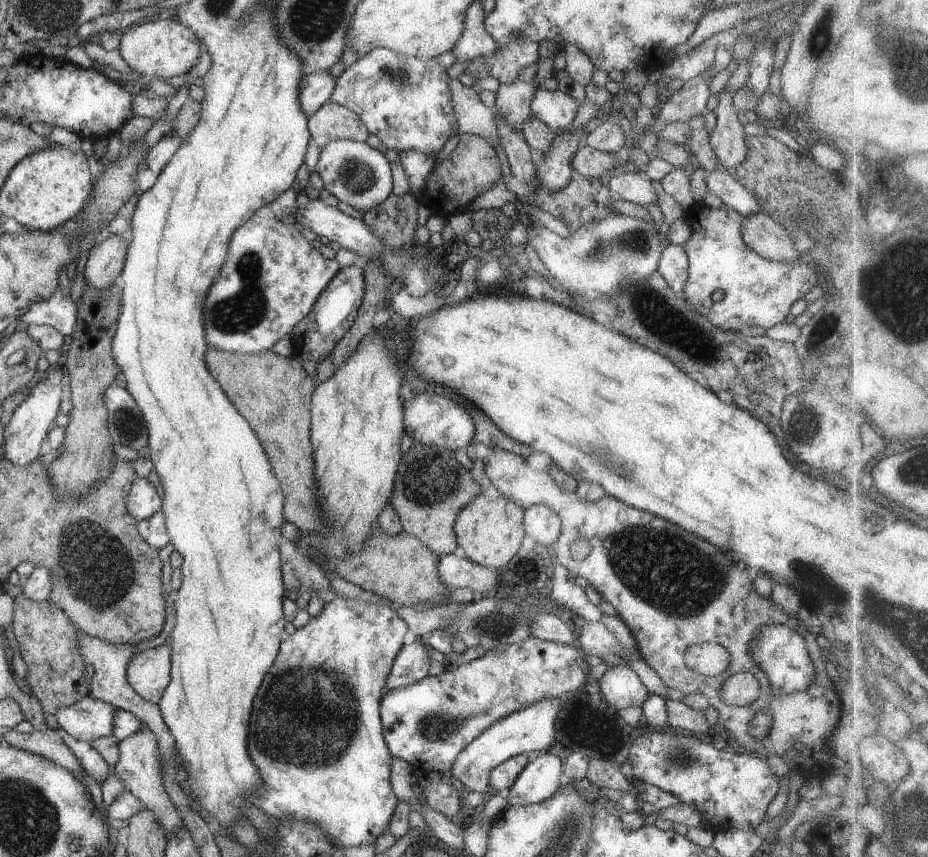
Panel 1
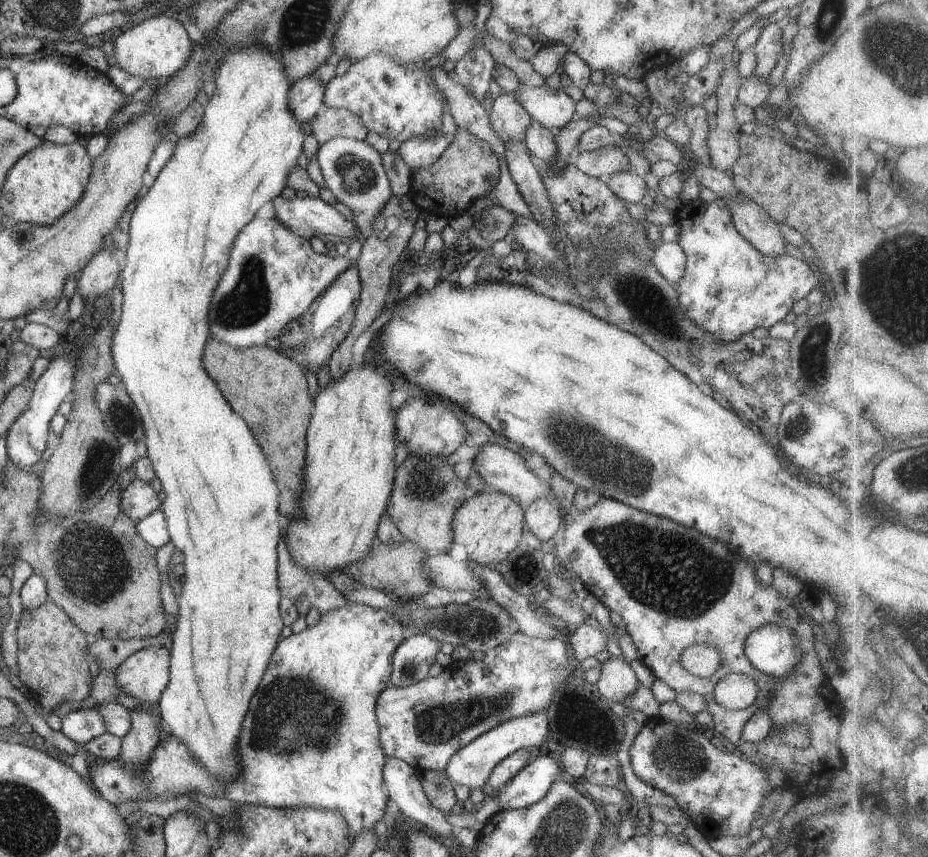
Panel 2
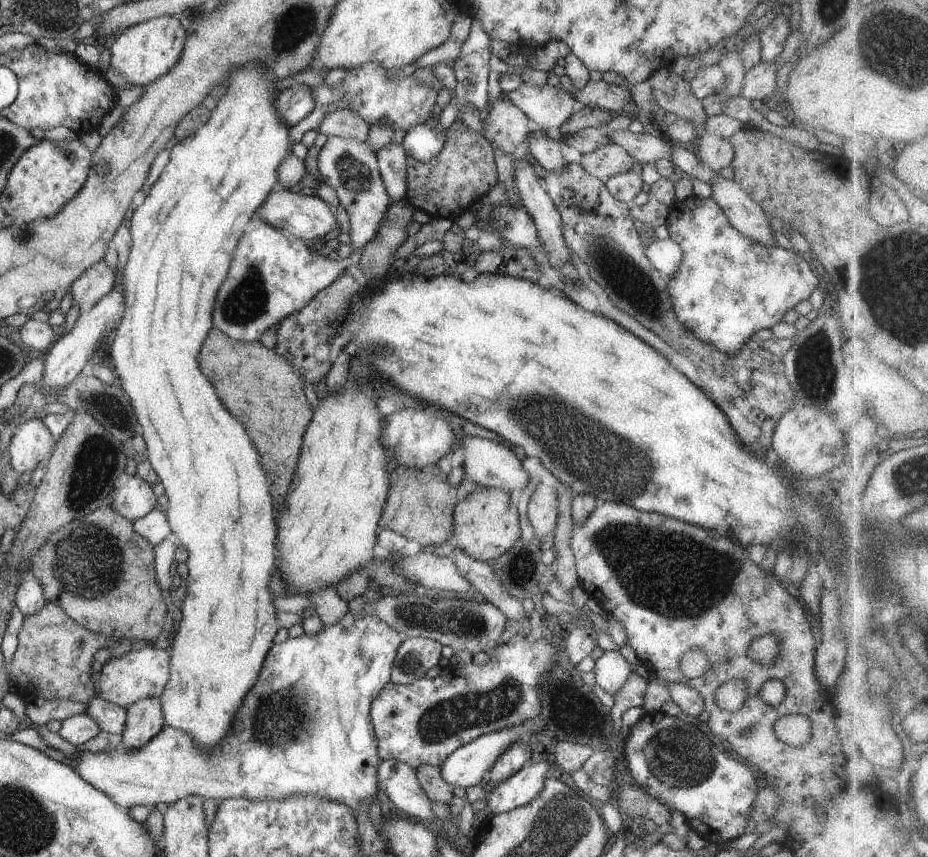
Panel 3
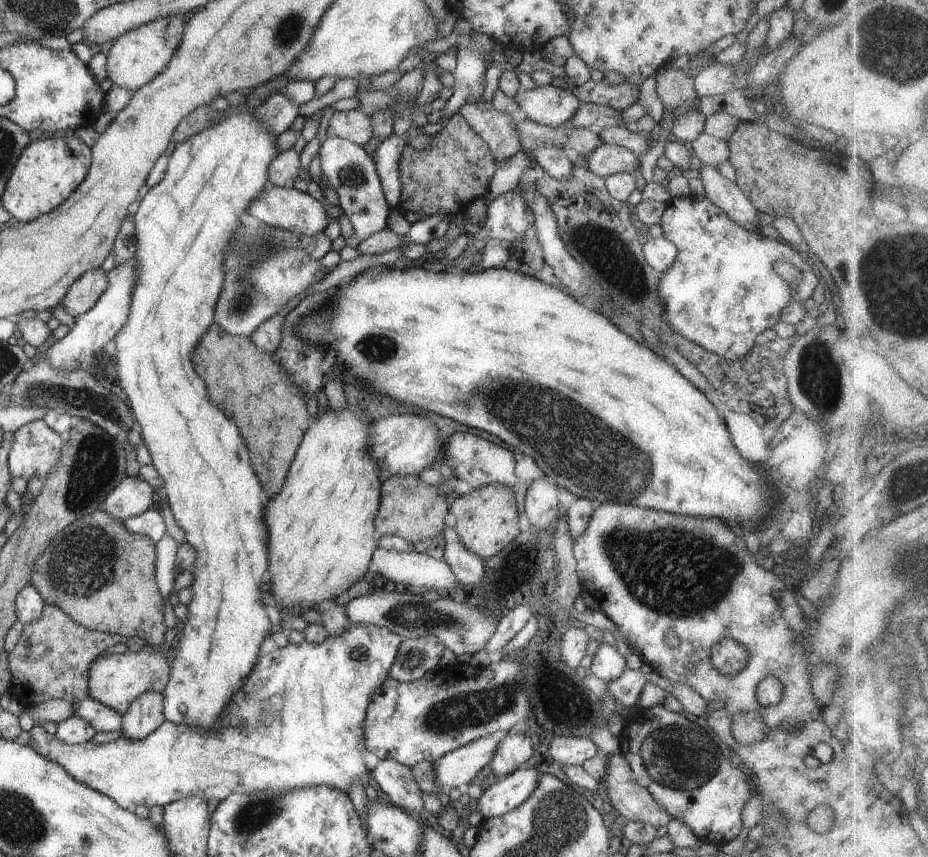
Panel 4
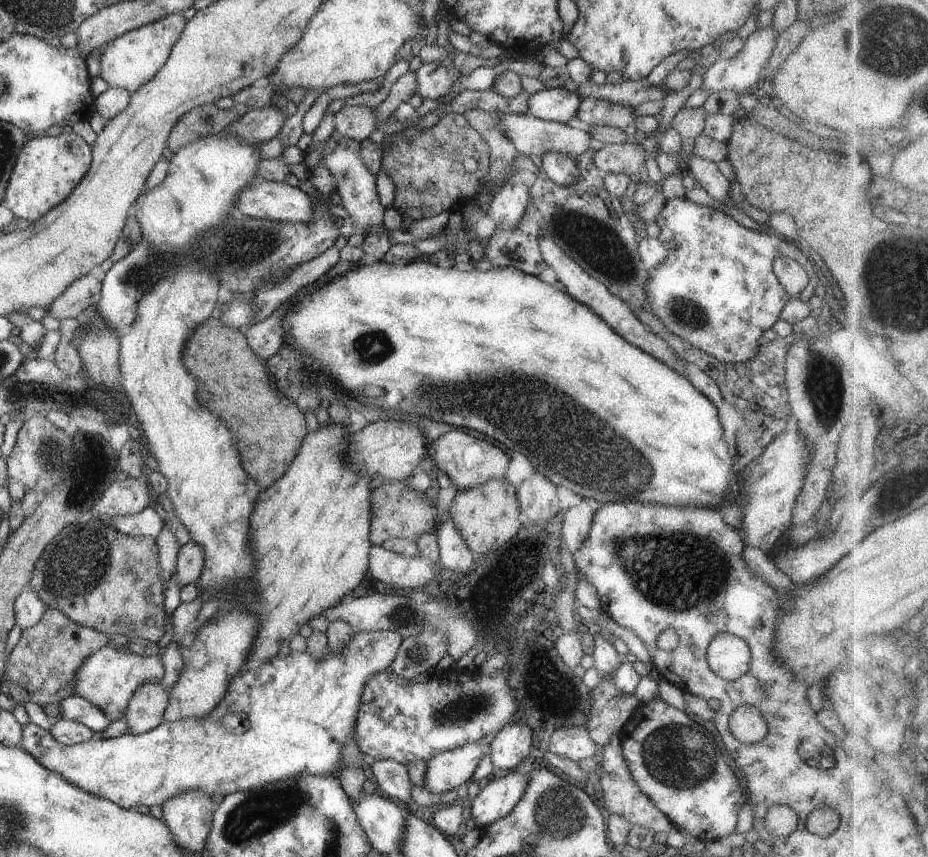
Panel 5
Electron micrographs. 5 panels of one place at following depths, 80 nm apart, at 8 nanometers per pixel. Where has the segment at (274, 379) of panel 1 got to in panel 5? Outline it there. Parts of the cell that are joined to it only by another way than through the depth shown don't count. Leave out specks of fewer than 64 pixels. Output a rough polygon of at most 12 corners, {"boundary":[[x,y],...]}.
{"boundary":[[216,315],[181,357],[261,489],[288,470],[304,412],[244,330]]}

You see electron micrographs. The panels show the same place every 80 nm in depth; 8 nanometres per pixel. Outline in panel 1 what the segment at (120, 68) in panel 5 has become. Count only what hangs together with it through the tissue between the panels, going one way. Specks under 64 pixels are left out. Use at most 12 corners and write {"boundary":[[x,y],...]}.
{"boundary":[[176,18],[138,23],[118,52],[148,80],[191,73],[193,30]]}

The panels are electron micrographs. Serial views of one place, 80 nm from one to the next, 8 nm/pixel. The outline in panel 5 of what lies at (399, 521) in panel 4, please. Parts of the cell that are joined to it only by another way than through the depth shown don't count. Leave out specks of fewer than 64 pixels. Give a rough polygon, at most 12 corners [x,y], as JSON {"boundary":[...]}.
{"boundary":[[404,481],[371,490],[372,545],[432,532],[436,504]]}

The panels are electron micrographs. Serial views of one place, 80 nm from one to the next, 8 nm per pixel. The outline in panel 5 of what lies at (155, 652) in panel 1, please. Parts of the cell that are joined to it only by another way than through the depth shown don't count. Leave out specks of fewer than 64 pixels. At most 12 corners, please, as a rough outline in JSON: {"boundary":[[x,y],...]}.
{"boundary":[[104,645],[73,678],[111,722],[142,683],[160,683],[160,652]]}

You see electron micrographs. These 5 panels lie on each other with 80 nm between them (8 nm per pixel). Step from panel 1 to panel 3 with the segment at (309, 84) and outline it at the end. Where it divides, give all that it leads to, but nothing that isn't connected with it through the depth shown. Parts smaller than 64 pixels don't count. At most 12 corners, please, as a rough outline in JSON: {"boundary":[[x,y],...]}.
{"boundary":[[294,84],[277,94],[273,107],[292,127],[318,106],[309,86]]}

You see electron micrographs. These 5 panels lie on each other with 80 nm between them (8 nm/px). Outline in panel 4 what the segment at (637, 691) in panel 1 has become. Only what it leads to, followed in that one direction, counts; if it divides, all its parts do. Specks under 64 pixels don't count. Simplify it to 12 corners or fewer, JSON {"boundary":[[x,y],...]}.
{"boundary":[[602,642],[588,672],[609,684],[626,667],[616,647]]}

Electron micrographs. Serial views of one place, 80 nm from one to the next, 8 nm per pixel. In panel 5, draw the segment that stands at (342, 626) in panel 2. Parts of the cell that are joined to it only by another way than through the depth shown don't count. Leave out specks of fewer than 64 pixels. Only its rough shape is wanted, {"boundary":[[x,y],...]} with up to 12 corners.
{"boundary":[[403,636],[258,661],[206,716],[21,747],[123,809],[337,778]]}

